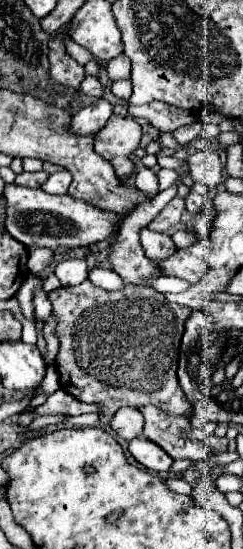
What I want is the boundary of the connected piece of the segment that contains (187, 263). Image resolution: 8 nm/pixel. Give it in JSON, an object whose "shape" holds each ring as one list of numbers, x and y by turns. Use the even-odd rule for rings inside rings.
{"shape":[[198,241,192,247,176,249,168,259,162,259,156,263,156,269,162,275,176,275,180,279,186,279,190,283,198,283,202,279,202,263,210,255,210,241]]}

